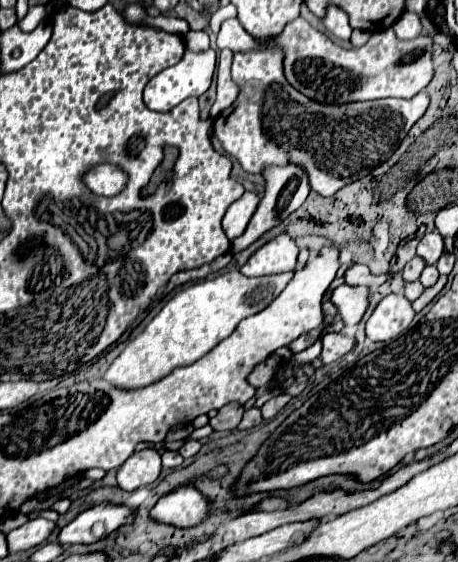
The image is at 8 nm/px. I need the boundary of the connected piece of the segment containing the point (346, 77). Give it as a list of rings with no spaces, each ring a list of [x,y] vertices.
[[[295,18],[281,34],[285,50],[287,82],[307,98],[321,104],[349,104],[379,98],[413,98],[433,78],[433,40],[431,36],[417,36],[399,40],[393,28],[371,34],[361,48],[345,50],[333,44],[323,32],[315,30],[307,20]]]

